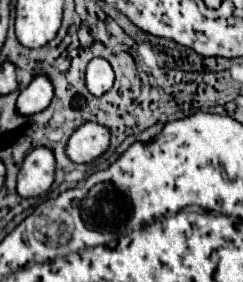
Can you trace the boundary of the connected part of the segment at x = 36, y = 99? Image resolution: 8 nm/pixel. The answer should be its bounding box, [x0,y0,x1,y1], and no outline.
[17,74,53,116]

